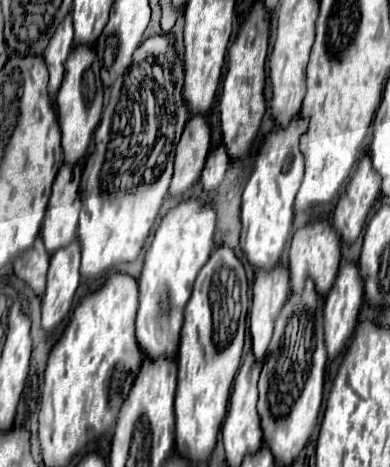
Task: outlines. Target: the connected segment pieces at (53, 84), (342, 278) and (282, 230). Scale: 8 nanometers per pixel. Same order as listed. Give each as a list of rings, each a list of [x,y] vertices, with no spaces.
[[[67,16],[63,20],[63,24],[57,28],[57,32],[53,34],[43,58],[45,64],[49,68],[49,96],[51,100],[55,100],[63,74],[65,74],[65,60],[69,56],[69,52],[73,50],[73,24],[71,24],[71,16]]]
[[[343,264],[337,280],[325,298],[325,344],[329,360],[335,360],[355,332],[359,308],[363,304],[363,280],[355,264]]]
[[[297,118],[287,128],[275,128],[263,142],[253,174],[243,190],[241,206],[241,248],[257,270],[273,270],[279,264],[281,252],[289,240],[293,226],[293,200],[305,174],[303,154],[299,150],[299,138],[305,132],[305,120]]]

